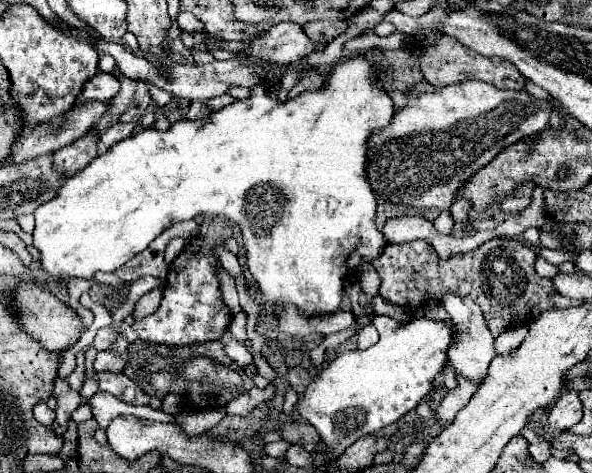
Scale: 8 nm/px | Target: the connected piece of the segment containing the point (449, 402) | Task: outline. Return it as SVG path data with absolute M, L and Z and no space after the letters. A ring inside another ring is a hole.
M455 372L455 380L457 380L457 388L449 390L447 396L437 404L435 408L435 416L441 424L449 424L453 422L455 414L465 406L465 402L469 402L469 398L477 392L479 384L477 382L469 382L465 378L461 378L461 374Z

